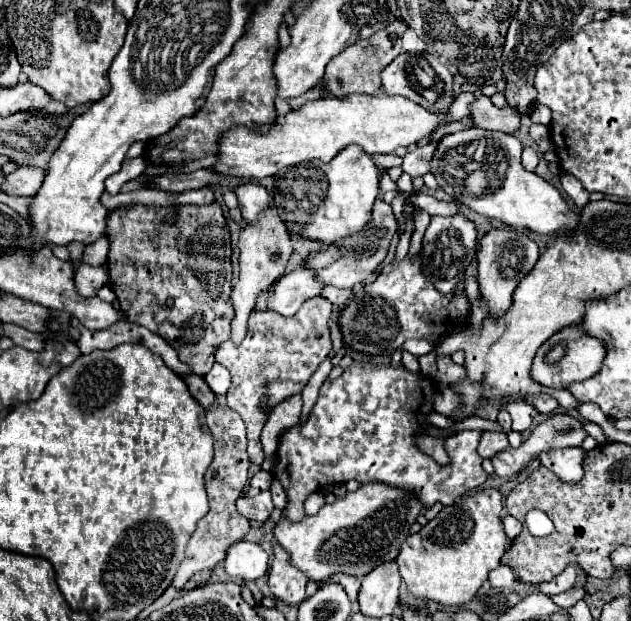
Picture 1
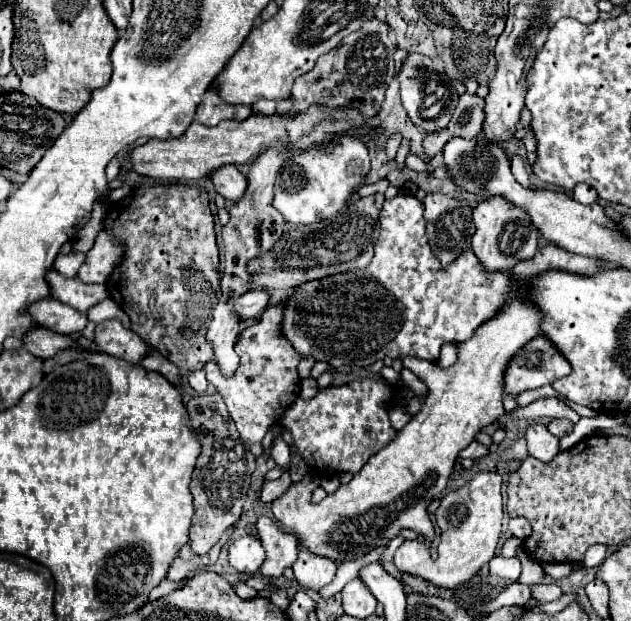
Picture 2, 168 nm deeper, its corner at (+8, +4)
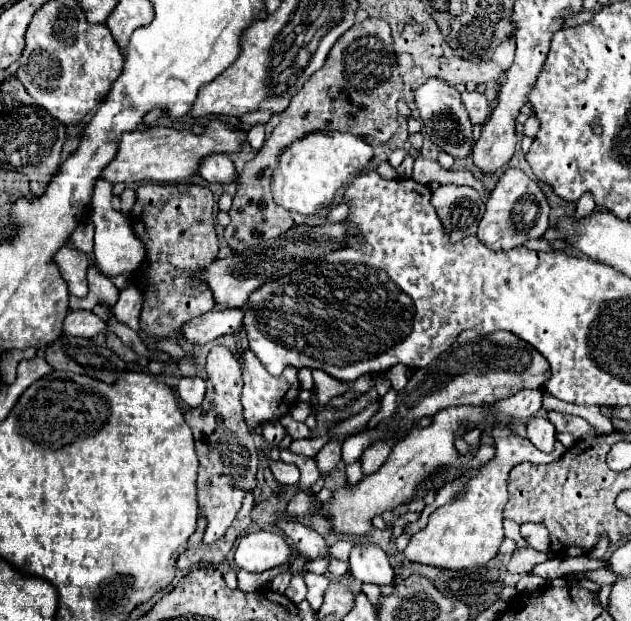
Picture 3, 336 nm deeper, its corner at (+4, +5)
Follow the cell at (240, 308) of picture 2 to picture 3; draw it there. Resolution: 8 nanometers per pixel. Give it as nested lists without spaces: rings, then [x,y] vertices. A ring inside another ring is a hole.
[[[239,307],[239,309],[213,309],[209,313],[205,313],[203,317],[189,321],[183,327],[185,341],[197,343],[197,345],[211,343],[221,335],[239,331],[243,327],[243,317],[245,317],[243,307]]]

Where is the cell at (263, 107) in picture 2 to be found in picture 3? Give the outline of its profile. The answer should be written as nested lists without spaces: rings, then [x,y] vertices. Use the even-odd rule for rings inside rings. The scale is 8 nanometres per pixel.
[[[255,123],[255,125],[251,127],[249,135],[247,135],[247,141],[249,141],[251,147],[259,149],[259,147],[263,145],[263,141],[265,141],[265,123]]]

